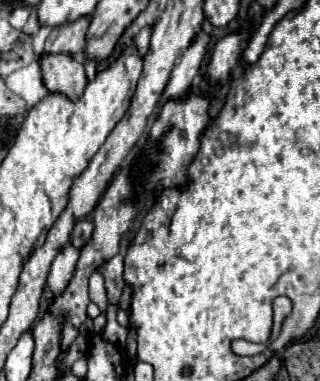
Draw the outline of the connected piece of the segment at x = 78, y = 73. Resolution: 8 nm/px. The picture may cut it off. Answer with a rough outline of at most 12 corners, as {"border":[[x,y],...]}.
{"border":[[68,55],[40,61],[50,93],[80,99],[88,83],[84,65]]}

